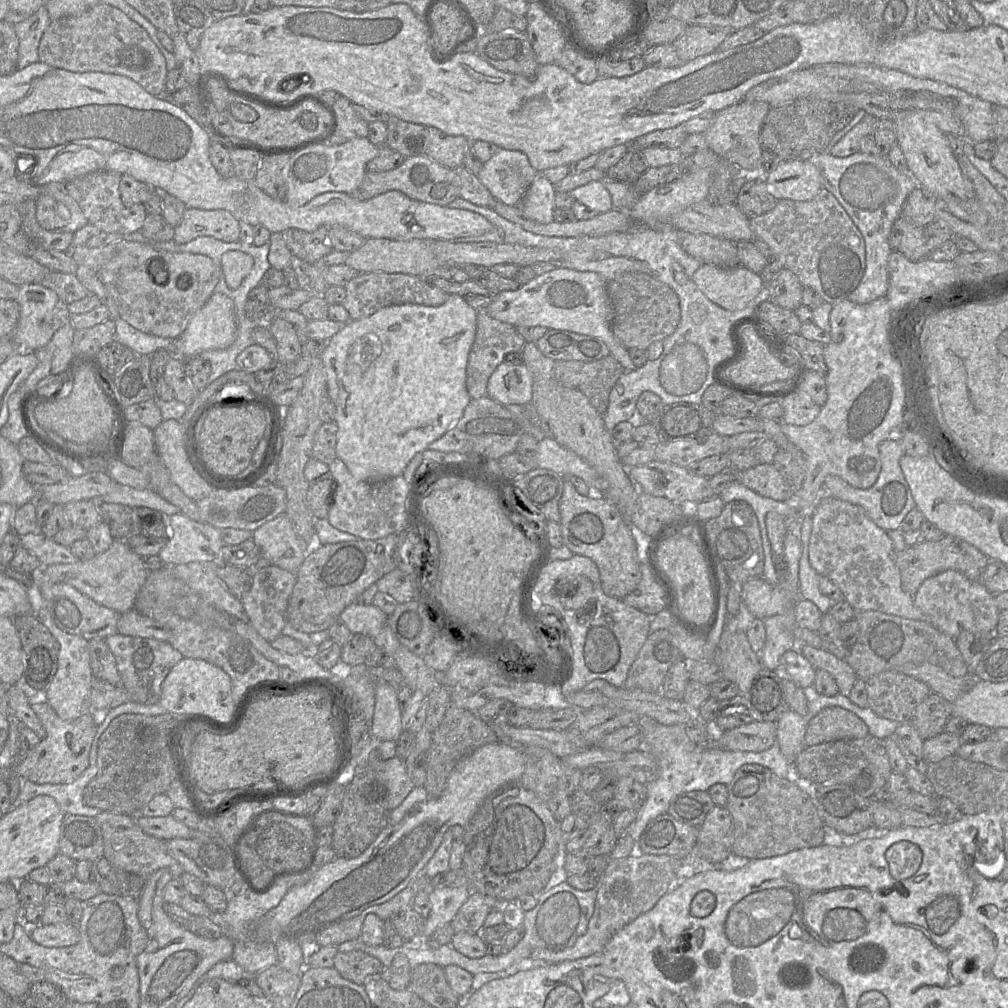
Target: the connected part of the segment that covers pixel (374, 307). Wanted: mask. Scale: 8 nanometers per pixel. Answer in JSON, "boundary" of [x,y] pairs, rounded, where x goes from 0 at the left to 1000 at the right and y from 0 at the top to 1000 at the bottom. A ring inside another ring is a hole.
{"boundary":[[[356,271],[342,283],[342,288],[343,295],[338,302],[345,309],[347,317],[357,317],[366,314],[375,308],[389,303],[417,302],[437,304],[445,296],[445,292],[419,278],[417,274],[401,271]]]}

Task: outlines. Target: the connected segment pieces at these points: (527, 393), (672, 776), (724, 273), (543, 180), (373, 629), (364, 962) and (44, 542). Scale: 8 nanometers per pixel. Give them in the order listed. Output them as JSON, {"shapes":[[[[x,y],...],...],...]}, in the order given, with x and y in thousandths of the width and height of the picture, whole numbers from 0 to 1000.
{"shapes":[[[[500,358],[485,374],[483,393],[498,401],[524,401],[528,397],[528,372],[520,362]]],[[[635,711],[635,713],[633,714],[632,719],[635,721],[635,724],[636,724],[636,736],[635,736],[634,742],[632,744],[638,745],[638,746],[645,746],[646,748],[648,748],[650,750],[650,752],[652,753],[653,764],[652,764],[652,770],[642,778],[642,792],[641,792],[641,795],[639,796],[637,801],[633,804],[631,813],[628,814],[628,816],[626,816],[626,818],[621,823],[621,826],[625,827],[629,834],[634,835],[635,829],[636,829],[638,823],[640,822],[640,820],[642,819],[642,817],[644,815],[649,813],[651,811],[663,806],[663,803],[664,803],[664,800],[665,800],[665,795],[671,789],[673,789],[675,787],[678,787],[678,786],[685,786],[685,785],[701,785],[705,780],[707,780],[708,778],[712,778],[712,777],[722,779],[726,775],[726,773],[728,772],[729,767],[731,766],[731,764],[739,758],[755,759],[757,761],[760,761],[760,762],[764,763],[766,766],[768,766],[774,772],[780,772],[784,775],[788,775],[788,768],[786,768],[786,760],[782,756],[780,751],[777,749],[777,747],[775,746],[774,741],[771,738],[771,736],[766,741],[764,741],[763,743],[761,743],[759,745],[755,745],[755,746],[738,746],[738,745],[726,746],[726,745],[716,744],[716,743],[710,741],[709,738],[707,738],[707,723],[706,723],[706,730],[703,733],[703,736],[701,736],[701,738],[690,738],[688,735],[686,735],[685,732],[682,730],[682,728],[680,726],[680,721],[679,721],[680,719],[673,719],[673,718],[671,718],[671,719],[659,719],[659,718],[656,718],[656,717],[654,717],[654,716],[650,715],[649,713],[644,712],[644,711]]],[[[696,262],[689,269],[688,278],[704,299],[722,309],[738,307],[758,284],[752,271],[735,263],[715,266]]],[[[535,173],[515,202],[520,214],[537,222],[551,219],[551,192],[551,184],[540,174]]],[[[353,596],[344,601],[336,610],[349,629],[372,631],[383,619],[384,610],[368,600],[357,600]]],[[[336,942],[331,950],[331,960],[340,970],[360,977],[366,968],[377,966],[380,957],[374,950],[360,943]]],[[[29,529],[20,534],[20,541],[31,547],[41,558],[42,563],[54,560],[73,560],[79,556],[67,543],[58,540],[43,529]]]]}

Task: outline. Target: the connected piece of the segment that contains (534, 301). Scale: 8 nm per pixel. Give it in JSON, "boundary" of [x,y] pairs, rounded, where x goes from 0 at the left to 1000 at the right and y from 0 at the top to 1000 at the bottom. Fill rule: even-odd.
{"boundary":[[[553,264],[517,283],[513,288],[496,290],[488,297],[482,310],[486,314],[510,324],[540,323],[592,334],[602,342],[605,352],[620,368],[632,366],[623,347],[608,331],[608,306],[602,291],[602,280],[590,270],[575,270]]]}

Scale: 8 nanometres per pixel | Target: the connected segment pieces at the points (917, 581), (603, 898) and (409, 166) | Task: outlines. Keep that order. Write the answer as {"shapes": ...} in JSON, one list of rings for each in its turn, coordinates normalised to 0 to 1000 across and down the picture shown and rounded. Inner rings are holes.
{"shapes":[[[[938,531],[934,536],[917,537],[896,547],[888,548],[888,559],[893,566],[896,585],[906,593],[918,574],[938,565],[950,566],[964,576],[972,576],[973,572],[973,565],[957,553],[949,537]]],[[[637,847],[634,850],[624,848],[619,851],[604,852],[599,866],[592,872],[592,878],[589,880],[592,882],[592,889],[581,926],[573,931],[568,938],[559,943],[531,942],[524,951],[548,956],[593,945],[611,925],[650,899],[670,877],[670,870],[676,859],[677,852],[664,848]]],[[[424,153],[403,156],[397,165],[386,170],[364,170],[357,185],[346,193],[354,198],[364,198],[387,188],[395,188],[408,197],[438,204],[444,204],[455,195],[449,168],[433,161]]]]}

